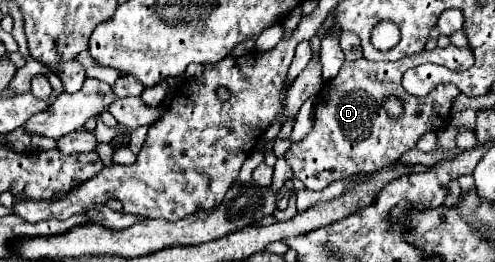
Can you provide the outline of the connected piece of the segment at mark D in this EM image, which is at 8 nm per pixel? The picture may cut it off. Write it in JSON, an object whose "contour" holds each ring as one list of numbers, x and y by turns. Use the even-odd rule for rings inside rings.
{"contour":[[451,45,447,49,421,51,399,61,359,59,353,63,343,63,339,75,325,81,315,97,315,123,311,133,303,141,293,143,285,153,285,161,293,169,293,177,299,179,307,189,319,191,325,189,329,183,345,179,353,173,375,173,395,163,405,151,413,149,415,141,425,131,439,131,447,127,451,101,460,94,455,85,439,85,427,97,409,95,401,85,403,73,423,63,437,63,453,71,465,71,473,65,473,53,471,49,459,49],[387,95,397,95,403,101,403,117,389,119,385,115,381,103]]}

